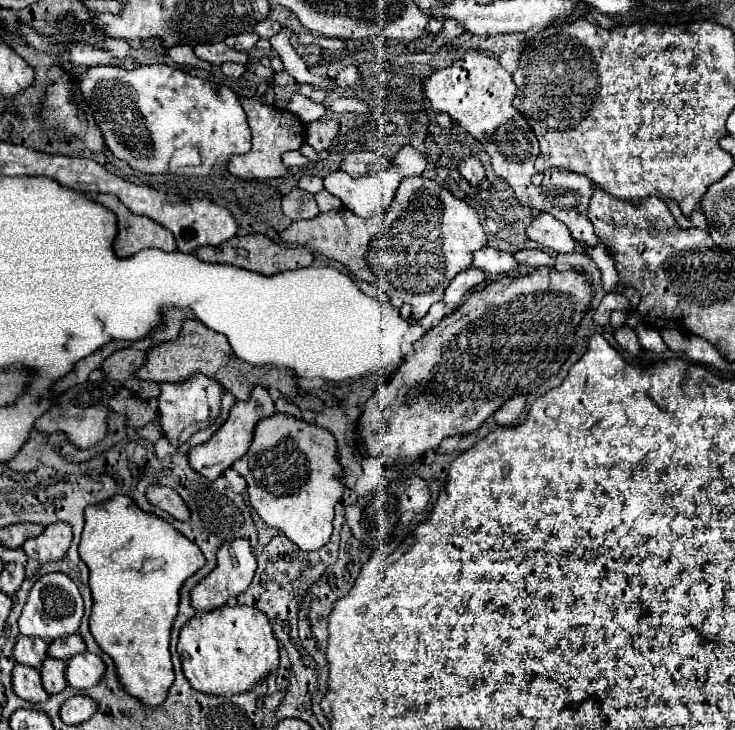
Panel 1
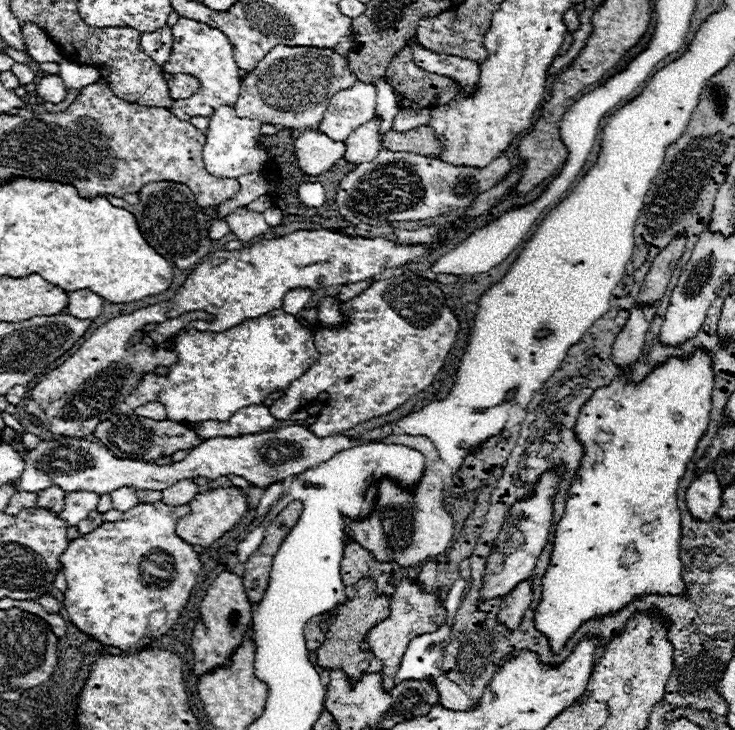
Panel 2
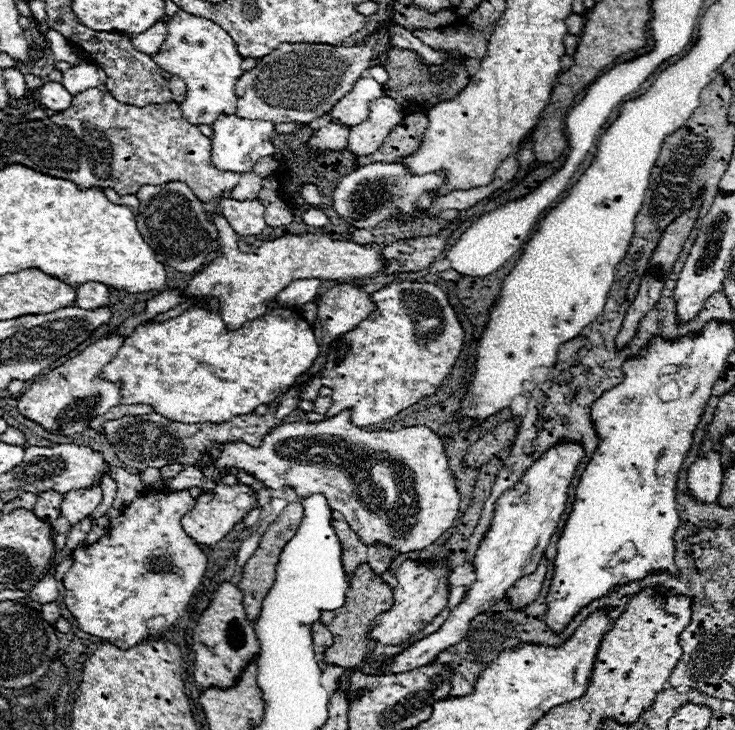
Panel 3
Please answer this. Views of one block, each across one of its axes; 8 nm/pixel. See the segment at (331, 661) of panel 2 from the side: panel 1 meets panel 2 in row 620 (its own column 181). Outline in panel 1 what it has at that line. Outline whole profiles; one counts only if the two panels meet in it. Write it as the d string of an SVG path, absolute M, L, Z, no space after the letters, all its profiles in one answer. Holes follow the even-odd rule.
M184 320L176 340L152 346L146 352L146 362L142 364L142 368L136 370L136 376L140 380L152 380L152 382L182 382L184 378L190 378L196 372L202 372L208 378L218 380L218 384L226 388L230 394L234 394L234 398L238 400L246 400L252 388L258 384L268 388L268 380L276 380L276 388L282 396L298 394L298 386L292 380L292 370L284 370L282 366L272 368L272 366L254 366L254 364L242 362L238 356L234 356L226 336L214 330L208 330L198 320Z

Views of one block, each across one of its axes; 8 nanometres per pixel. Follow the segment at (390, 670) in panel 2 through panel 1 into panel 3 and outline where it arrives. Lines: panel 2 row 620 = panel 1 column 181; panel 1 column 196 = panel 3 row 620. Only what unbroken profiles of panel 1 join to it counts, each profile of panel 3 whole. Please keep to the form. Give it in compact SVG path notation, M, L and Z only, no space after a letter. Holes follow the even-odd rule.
M410 558L404 560L402 566L396 570L398 586L394 588L394 604L392 604L390 610L382 612L372 622L370 636L374 640L382 642L382 644L402 644L414 632L422 630L446 606L446 600L448 600L448 574L450 574L450 570L448 570L446 562L426 564L426 562L414 562Z

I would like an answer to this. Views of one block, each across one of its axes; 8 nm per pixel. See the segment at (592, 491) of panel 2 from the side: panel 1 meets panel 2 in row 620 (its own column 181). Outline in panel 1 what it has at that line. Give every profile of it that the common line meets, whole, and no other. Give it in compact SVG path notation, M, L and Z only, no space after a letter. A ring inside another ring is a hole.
M118 494L102 504L88 506L86 510L86 524L80 538L80 558L86 562L90 570L90 590L92 590L92 614L90 614L90 630L98 646L114 660L118 680L126 694L138 698L142 704L160 706L166 696L168 688L174 682L174 670L170 662L170 628L178 612L178 598L180 588L188 576L192 576L198 568L204 566L204 554L190 542L186 536L178 534L168 522L158 520L156 516L142 512L130 498ZM146 558L164 558L164 566L150 572L140 574L142 562Z

